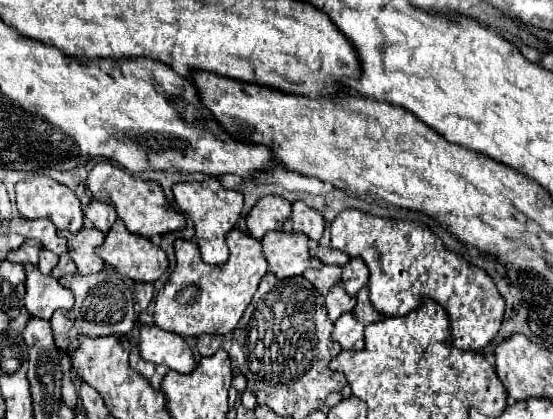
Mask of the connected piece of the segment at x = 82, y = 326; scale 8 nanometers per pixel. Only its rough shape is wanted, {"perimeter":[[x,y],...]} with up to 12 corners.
{"perimeter":[[114,269],[66,275],[76,303],[52,319],[56,345],[78,335],[126,335],[136,321],[132,285]]}

